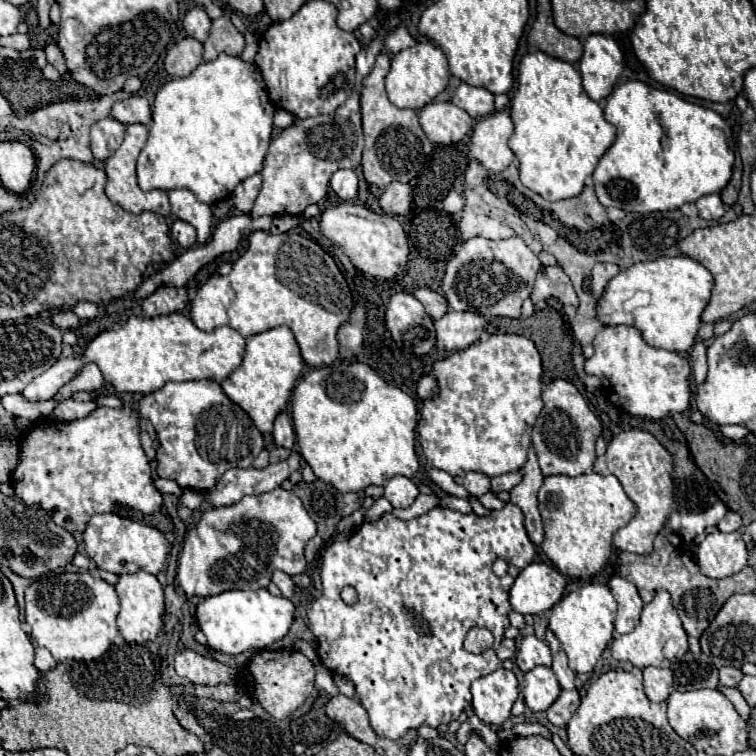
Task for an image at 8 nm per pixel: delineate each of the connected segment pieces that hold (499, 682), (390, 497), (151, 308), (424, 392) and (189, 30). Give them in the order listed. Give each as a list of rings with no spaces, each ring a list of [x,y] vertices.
[[[498,668],[496,672],[472,682],[472,708],[488,726],[502,726],[518,698],[518,680],[512,670]]]
[[[392,476],[384,486],[384,498],[394,508],[408,508],[418,494],[418,486],[406,476]]]
[[[160,286],[154,294],[146,296],[142,302],[142,312],[146,316],[162,316],[172,312],[182,312],[188,306],[188,294],[186,288],[174,288],[174,286]]]
[[[426,374],[426,376],[422,376],[420,378],[420,382],[418,382],[418,398],[420,400],[426,400],[426,398],[432,398],[436,392],[438,392],[438,382],[436,382],[436,378],[432,376],[432,374]]]
[[[194,6],[192,10],[186,12],[186,16],[182,20],[182,26],[184,26],[184,30],[190,38],[196,38],[198,42],[204,42],[208,38],[208,32],[210,32],[210,18],[204,12],[204,8]]]

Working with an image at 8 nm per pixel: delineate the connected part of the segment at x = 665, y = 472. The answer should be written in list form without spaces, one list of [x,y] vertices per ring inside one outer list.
[[[628,430],[608,444],[606,464],[610,472],[620,480],[624,492],[636,506],[634,518],[620,530],[616,530],[612,544],[620,550],[628,550],[634,554],[650,554],[652,540],[662,530],[668,514],[674,510],[674,494],[672,494],[672,456],[662,448],[662,444],[644,430]]]

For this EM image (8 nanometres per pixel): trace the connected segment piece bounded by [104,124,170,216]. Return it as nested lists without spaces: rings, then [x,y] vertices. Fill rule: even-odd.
[[[128,124],[126,126],[126,136],[124,136],[124,142],[122,146],[108,158],[104,160],[104,172],[108,176],[108,182],[106,182],[106,196],[120,204],[124,210],[132,212],[132,214],[140,214],[144,210],[150,210],[150,212],[156,212],[156,214],[162,214],[162,216],[168,216],[170,214],[170,202],[168,202],[168,194],[164,190],[150,190],[150,192],[144,192],[138,188],[136,184],[136,158],[142,150],[142,146],[146,144],[146,138],[148,138],[148,128],[144,124]]]

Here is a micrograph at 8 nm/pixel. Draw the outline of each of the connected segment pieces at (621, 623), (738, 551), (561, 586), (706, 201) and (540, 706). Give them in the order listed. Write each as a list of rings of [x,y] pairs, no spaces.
[[[620,576],[610,578],[608,588],[618,602],[618,616],[614,622],[616,634],[628,634],[638,626],[644,602],[642,602],[636,586],[632,582],[620,578]]]
[[[712,532],[698,548],[698,566],[708,578],[728,578],[746,566],[748,550],[738,532]]]
[[[544,562],[528,564],[510,590],[510,604],[520,614],[548,612],[566,592],[568,580]]]
[[[718,194],[702,196],[702,198],[696,202],[696,206],[698,206],[700,218],[710,220],[710,222],[712,222],[712,220],[720,220],[722,214],[724,214],[724,204],[722,204],[722,200],[720,200]]]
[[[536,666],[524,674],[524,700],[534,712],[546,710],[560,696],[560,686],[548,666]]]

